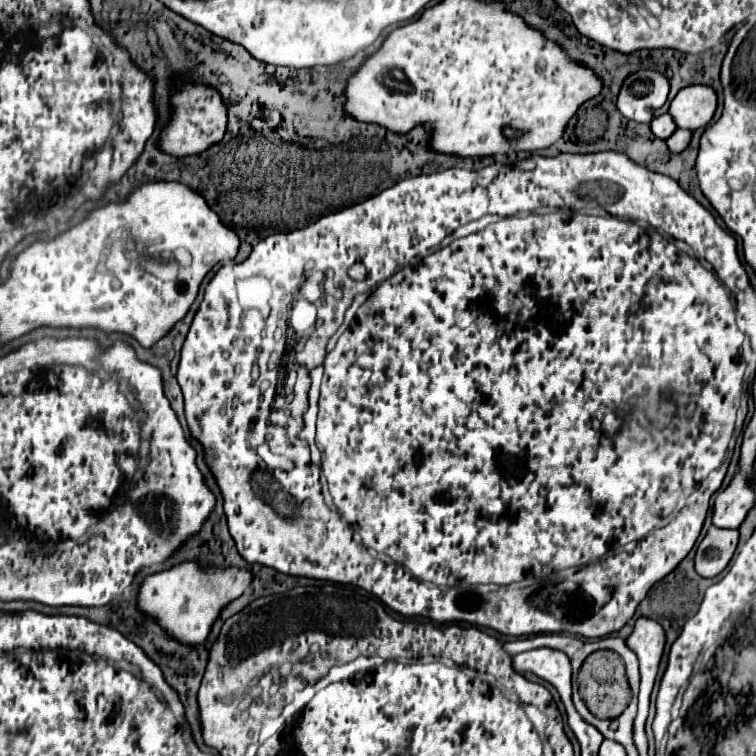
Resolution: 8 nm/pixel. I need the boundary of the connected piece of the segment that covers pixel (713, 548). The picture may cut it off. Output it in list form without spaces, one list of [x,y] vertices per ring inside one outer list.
[[[710,527],[696,551],[696,571],[702,577],[720,575],[730,563],[738,545],[738,531]]]

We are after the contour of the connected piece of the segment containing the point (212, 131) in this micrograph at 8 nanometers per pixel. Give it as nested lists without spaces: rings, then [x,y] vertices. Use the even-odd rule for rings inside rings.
[[[184,81],[184,89],[176,89],[176,93],[172,93],[170,97],[170,113],[170,121],[162,129],[158,145],[162,153],[168,153],[172,157],[190,157],[204,153],[212,145],[218,145],[226,133],[228,109],[220,93],[216,93],[216,89],[208,85],[192,85],[192,81]]]

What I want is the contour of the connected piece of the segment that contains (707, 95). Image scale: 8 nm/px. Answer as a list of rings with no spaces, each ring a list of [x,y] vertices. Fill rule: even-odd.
[[[708,85],[684,87],[670,103],[670,115],[680,129],[696,131],[710,123],[716,111],[716,91]]]

